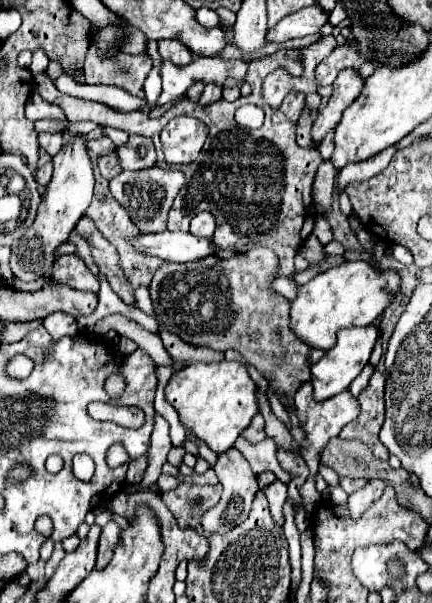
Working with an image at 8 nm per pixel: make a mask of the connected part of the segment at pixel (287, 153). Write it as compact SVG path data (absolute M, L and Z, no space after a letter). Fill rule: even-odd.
M279 50L273 56L249 62L247 78L255 78L255 80L247 80L247 82L253 82L251 96L243 96L235 102L217 100L207 106L199 106L199 104L193 104L191 100L183 100L183 102L177 102L171 110L167 110L159 118L151 118L143 112L121 114L107 106L101 106L98 102L61 94L53 86L51 78L47 78L45 74L33 76L33 82L41 98L49 104L59 106L70 121L91 121L95 124L121 128L129 134L151 136L157 148L159 168L173 168L165 162L161 152L161 142L159 142L161 128L171 118L181 114L203 120L209 126L207 146L201 150L201 156L195 162L187 166L179 166L179 170L185 174L185 184L171 206L171 212L167 218L167 229L188 232L193 214L207 210L217 220L217 230L215 230L217 248L231 248L235 252L247 252L255 246L271 248L279 256L279 276L291 276L295 272L293 258L299 246L303 244L303 240L307 240L307 236L311 234L315 224L315 204L311 196L311 184L313 184L317 166L321 164L321 156L317 150L299 148L299 144L295 142L295 124L305 106L305 94L289 92L283 104L277 110L273 110L263 100L261 86L265 76L277 68L285 68L291 76L301 76L303 66L297 54L299 52L295 50ZM243 104L255 104L263 108L265 124L259 130L249 130L235 122L233 114Z

